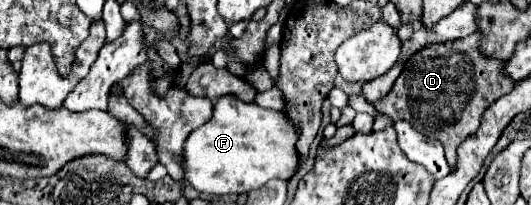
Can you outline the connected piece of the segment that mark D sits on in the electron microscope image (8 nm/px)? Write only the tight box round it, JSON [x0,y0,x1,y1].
[376,44,514,168]

